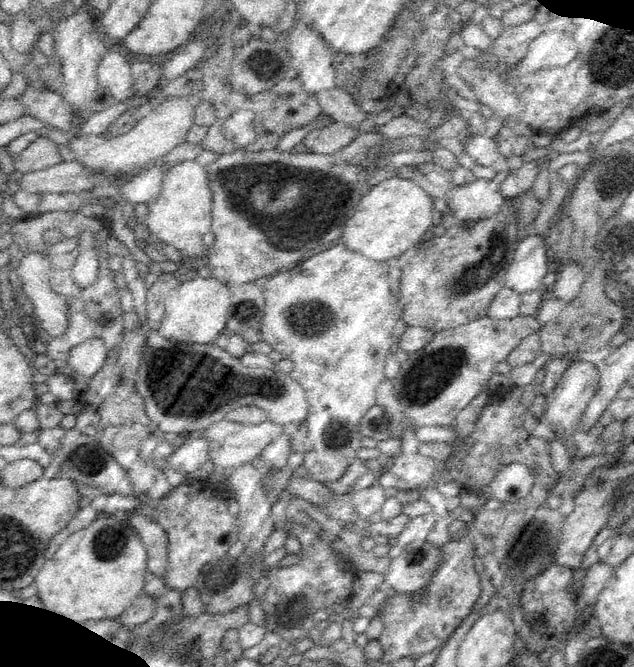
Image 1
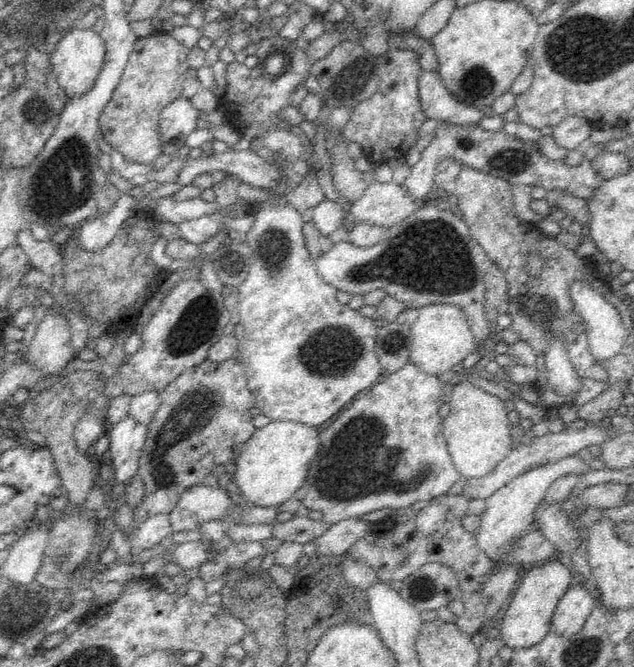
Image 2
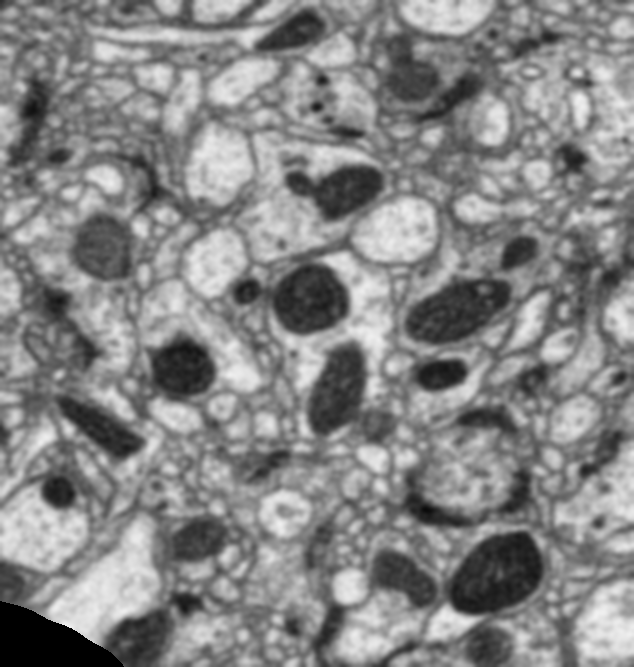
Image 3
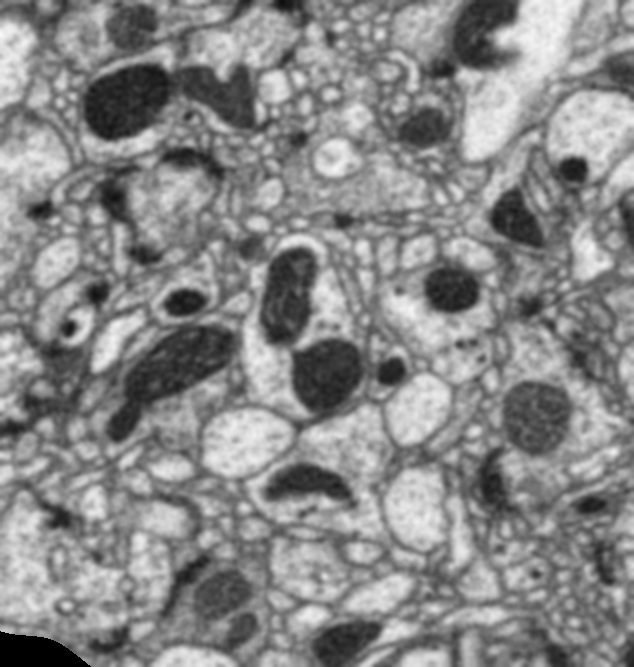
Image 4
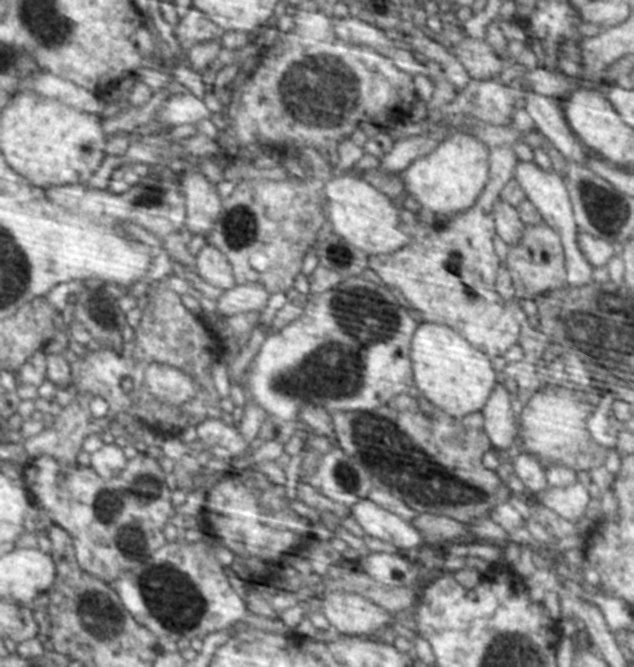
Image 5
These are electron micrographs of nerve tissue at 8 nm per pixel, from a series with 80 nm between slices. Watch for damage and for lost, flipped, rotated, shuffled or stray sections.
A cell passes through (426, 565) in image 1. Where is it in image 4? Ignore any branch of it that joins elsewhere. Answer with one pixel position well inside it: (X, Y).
(273, 88)

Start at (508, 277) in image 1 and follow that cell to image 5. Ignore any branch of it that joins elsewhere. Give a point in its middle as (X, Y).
(374, 521)

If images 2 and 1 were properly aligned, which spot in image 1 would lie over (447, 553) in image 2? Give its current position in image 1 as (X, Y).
(241, 90)

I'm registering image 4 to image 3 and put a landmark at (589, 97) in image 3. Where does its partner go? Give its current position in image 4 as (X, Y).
(54, 580)

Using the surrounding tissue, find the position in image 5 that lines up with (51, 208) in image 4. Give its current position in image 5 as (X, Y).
(294, 632)

